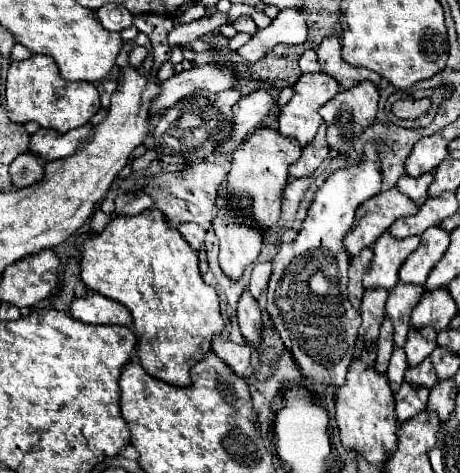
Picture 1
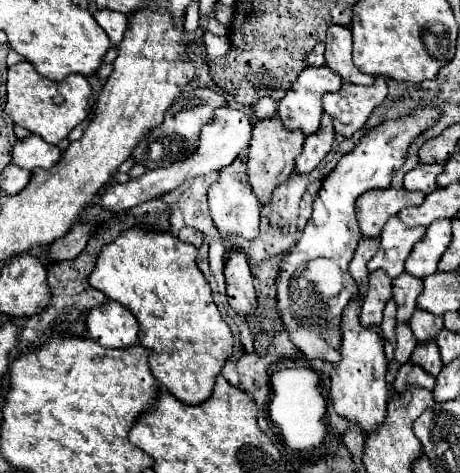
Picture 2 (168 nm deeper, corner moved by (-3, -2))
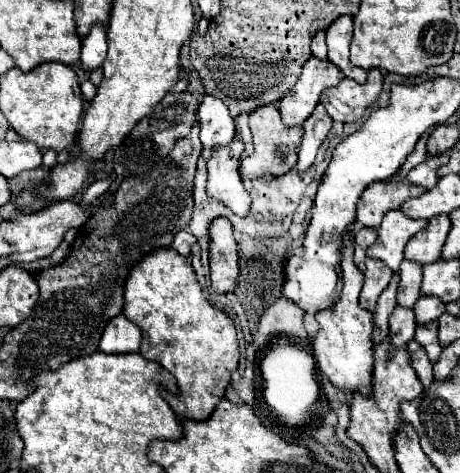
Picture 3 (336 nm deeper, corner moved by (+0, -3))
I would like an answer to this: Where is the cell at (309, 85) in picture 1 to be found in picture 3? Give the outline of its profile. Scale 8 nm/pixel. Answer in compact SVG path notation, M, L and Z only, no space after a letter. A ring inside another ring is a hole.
M311 57L301 71L295 87L279 101L281 119L287 127L303 125L319 103L325 87L335 87L341 81L341 71L331 61Z

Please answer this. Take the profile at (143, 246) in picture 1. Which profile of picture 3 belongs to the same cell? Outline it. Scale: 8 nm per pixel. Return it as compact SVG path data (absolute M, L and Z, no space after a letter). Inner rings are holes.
M167 247L157 249L157 253L149 253L149 257L143 257L143 261L137 261L137 265L133 265L133 273L129 273L129 281L125 281L123 315L143 331L141 355L145 359L161 363L169 373L175 375L179 391L167 391L167 401L175 415L193 421L207 419L219 399L225 395L225 387L231 379L231 373L237 369L239 343L233 321L225 313L211 307L209 301L203 297L201 285L191 267L191 257L181 257L179 253L173 253L173 249Z

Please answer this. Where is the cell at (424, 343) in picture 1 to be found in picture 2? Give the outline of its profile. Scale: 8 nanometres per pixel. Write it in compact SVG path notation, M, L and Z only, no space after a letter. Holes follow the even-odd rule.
M416 308L416 312L412 314L412 320L410 320L410 328L418 336L416 340L424 342L424 340L434 338L440 332L440 328L444 328L444 322L442 322L442 316Z

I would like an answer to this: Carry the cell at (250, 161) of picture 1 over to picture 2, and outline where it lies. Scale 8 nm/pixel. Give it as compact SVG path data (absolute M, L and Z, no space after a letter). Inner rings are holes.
M280 118L258 120L252 128L250 154L248 154L248 182L254 184L254 194L262 204L272 196L272 188L282 184L294 172L294 160L302 152L304 134L300 130L286 130Z

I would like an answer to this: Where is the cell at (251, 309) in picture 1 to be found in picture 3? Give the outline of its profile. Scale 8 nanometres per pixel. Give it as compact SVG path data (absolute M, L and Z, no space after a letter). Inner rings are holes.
M223 217L215 219L211 225L209 263L211 263L211 287L217 293L231 293L237 281L241 281L241 273L233 227Z

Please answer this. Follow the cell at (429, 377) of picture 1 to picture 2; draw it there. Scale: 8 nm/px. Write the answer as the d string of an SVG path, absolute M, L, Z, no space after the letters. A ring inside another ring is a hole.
M426 340L424 344L418 344L412 352L410 358L414 364L422 366L426 372L430 372L432 376L436 376L442 370L442 358L438 352L438 344L436 340Z

